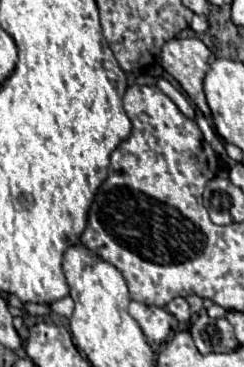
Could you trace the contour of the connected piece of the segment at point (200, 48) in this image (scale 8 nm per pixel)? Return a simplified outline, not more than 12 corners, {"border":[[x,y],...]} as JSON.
{"border":[[197,37],[171,39],[163,69],[207,119],[203,77],[211,49]]}

